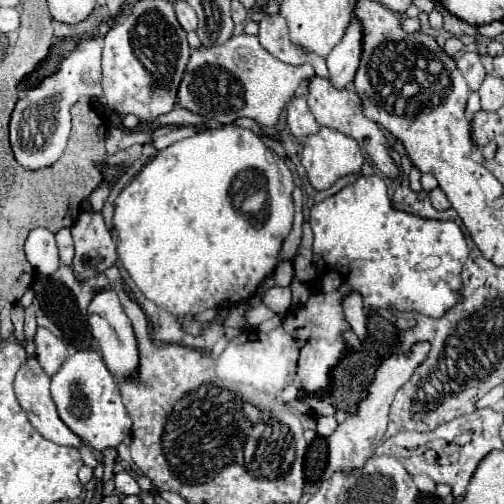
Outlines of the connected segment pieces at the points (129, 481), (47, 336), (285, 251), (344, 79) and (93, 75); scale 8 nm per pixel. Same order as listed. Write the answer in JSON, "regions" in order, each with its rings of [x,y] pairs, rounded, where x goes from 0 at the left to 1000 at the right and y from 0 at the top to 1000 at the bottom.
{"regions":[[[[250,935],[230,938],[226,958],[230,958],[230,974],[238,974],[242,982],[274,982],[278,978],[278,966],[274,966],[270,950]]],[[[75,649],[67,681],[71,681],[71,712],[75,712],[75,720],[83,724],[91,744],[103,748],[135,708],[131,681],[123,673],[115,673],[111,665],[103,665],[87,649]]],[[[595,371],[583,375],[583,411],[587,411],[583,450],[579,450],[575,466],[567,470],[567,478],[563,478],[563,486],[560,486],[552,522],[560,522],[560,518],[579,518],[579,510],[587,506],[587,494],[591,494],[591,486],[595,486],[595,474],[599,474],[599,442],[603,442],[603,431],[599,431],[599,379],[595,379]]],[[[698,30],[698,46],[683,77],[647,113],[655,165],[667,177],[687,177],[698,165],[714,125],[714,105],[718,105],[718,54],[714,54],[714,42]]],[[[163,77],[155,93],[123,117],[115,145],[91,153],[75,173],[60,177],[56,188],[32,204],[20,236],[20,284],[28,312],[44,331],[99,331],[127,304],[139,268],[139,212],[159,192],[202,192],[198,105],[202,97],[190,77]]]]}

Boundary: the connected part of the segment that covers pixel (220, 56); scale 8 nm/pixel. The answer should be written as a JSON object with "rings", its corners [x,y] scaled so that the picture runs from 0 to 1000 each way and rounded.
{"rings":[[[480,65],[452,77],[444,89],[389,97],[381,105],[353,173],[353,212],[433,244],[464,244],[476,232],[492,232],[520,252],[544,252],[591,169],[615,153],[623,153],[619,129],[567,129],[536,109],[512,85],[512,73]]]}

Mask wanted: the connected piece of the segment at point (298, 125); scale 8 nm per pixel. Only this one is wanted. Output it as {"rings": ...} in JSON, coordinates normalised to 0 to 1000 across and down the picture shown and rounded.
{"rings":[[[583,192],[571,204],[571,224],[567,224],[567,240],[575,252],[575,264],[583,272],[607,272],[619,264],[631,264],[635,248],[627,244],[619,220],[611,216],[607,192]]]}

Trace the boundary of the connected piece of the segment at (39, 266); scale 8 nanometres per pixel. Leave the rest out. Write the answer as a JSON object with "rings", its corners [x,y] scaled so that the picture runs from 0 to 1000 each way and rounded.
{"rings":[[[83,450],[63,454],[52,474],[52,514],[75,542],[103,546],[103,538],[111,538],[119,530],[107,462],[95,454],[83,454]]]}

